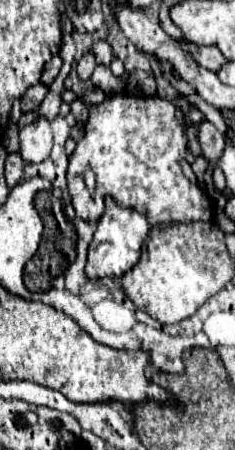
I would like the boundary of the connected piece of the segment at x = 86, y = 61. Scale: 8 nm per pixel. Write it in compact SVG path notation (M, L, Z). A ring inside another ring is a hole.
M88 52L88 54L84 54L82 60L78 62L78 76L80 76L82 80L88 80L88 78L92 76L94 68L96 68L96 60L94 60L92 54Z

